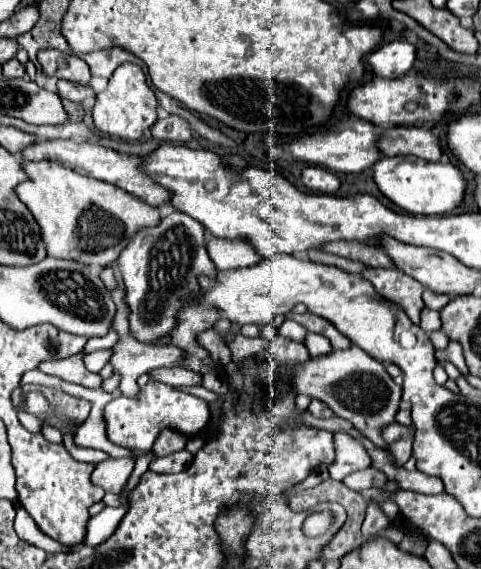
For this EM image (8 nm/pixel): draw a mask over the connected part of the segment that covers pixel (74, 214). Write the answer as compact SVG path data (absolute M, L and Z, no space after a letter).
M22 163L22 169L28 179L16 187L16 195L40 225L42 241L52 257L106 267L118 259L120 251L140 227L154 227L160 219L156 207L128 191L78 175L58 163Z

